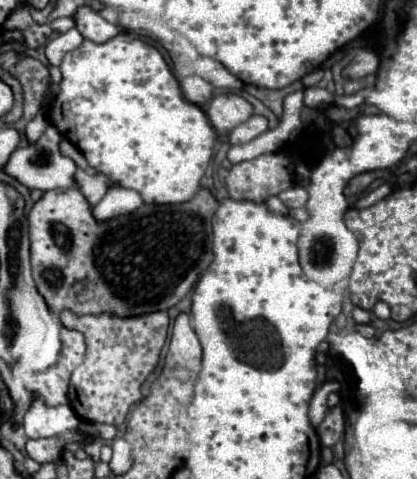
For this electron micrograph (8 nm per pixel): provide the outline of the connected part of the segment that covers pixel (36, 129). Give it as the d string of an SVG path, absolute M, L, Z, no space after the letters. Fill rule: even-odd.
M38 113L38 115L28 123L28 127L26 127L26 135L28 135L30 141L36 141L36 139L40 137L40 133L48 127L48 119L46 119L44 115L46 115L46 113Z

